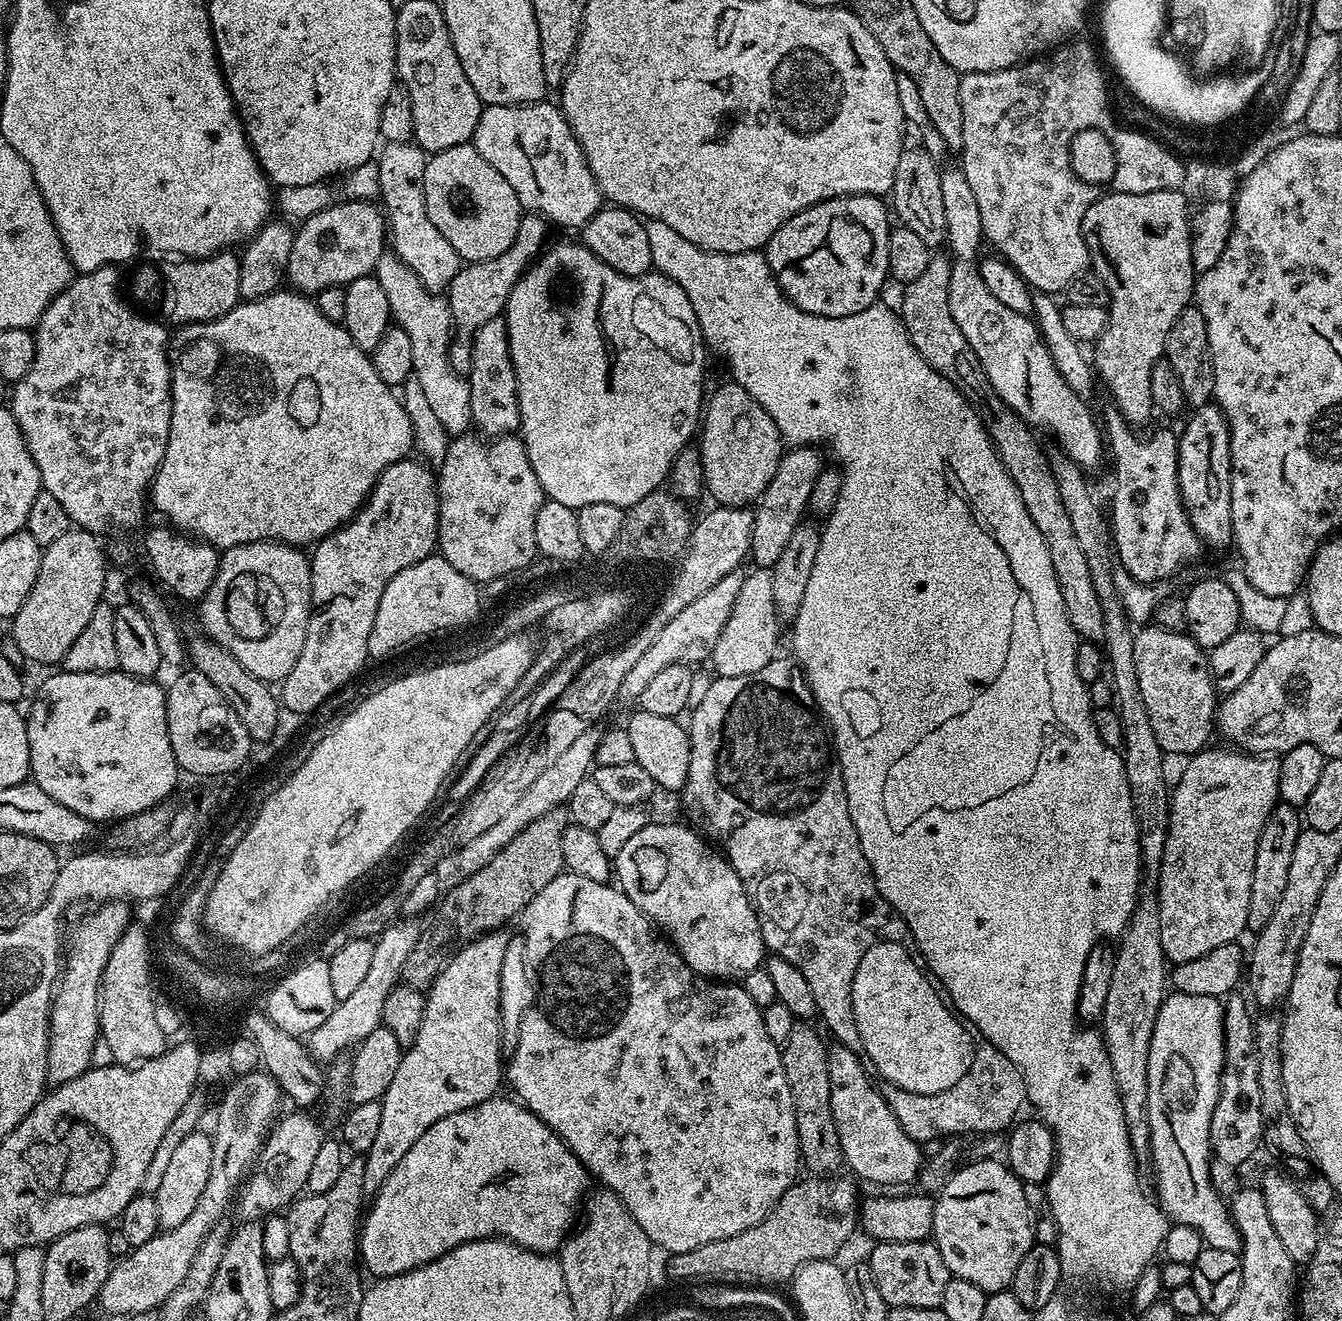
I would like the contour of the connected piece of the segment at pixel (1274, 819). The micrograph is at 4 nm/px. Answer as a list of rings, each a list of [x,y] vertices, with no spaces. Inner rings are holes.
[[[1277,803],[1272,809],[1266,826],[1258,838],[1258,850],[1254,854],[1254,879],[1250,881],[1250,910],[1248,911],[1249,933],[1261,932],[1274,914],[1274,906],[1282,899],[1286,890],[1286,878],[1289,876],[1290,858],[1293,857],[1294,844],[1302,829],[1302,816],[1293,805]]]

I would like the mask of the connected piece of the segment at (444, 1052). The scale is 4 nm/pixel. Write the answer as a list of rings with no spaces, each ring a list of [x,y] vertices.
[[[507,931],[486,932],[477,940],[463,945],[452,953],[448,963],[436,974],[432,987],[427,989],[424,1001],[424,1013],[412,1043],[403,1049],[398,1070],[390,1086],[386,1086],[386,1094],[380,1100],[382,1118],[378,1122],[378,1130],[374,1134],[374,1142],[370,1150],[363,1153],[364,1162],[364,1195],[371,1198],[390,1178],[390,1170],[402,1162],[406,1150],[434,1126],[446,1114],[458,1114],[458,1110],[466,1110],[475,1104],[492,1099],[501,1091],[502,1056],[500,1060],[500,1020],[502,1021],[502,997],[500,995],[500,975],[502,962],[506,958],[506,946],[510,936]]]

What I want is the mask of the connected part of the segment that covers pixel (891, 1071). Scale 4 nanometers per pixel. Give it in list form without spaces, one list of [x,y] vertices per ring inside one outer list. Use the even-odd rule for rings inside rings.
[[[887,940],[865,949],[859,960],[851,998],[861,1049],[891,1087],[916,1094],[941,1093],[970,1070],[976,1040],[908,950]]]

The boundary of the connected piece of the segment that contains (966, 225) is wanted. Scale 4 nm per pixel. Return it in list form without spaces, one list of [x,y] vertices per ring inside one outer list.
[[[945,167],[940,174],[942,210],[946,214],[944,235],[952,266],[948,291],[950,314],[954,322],[958,322],[958,330],[962,330],[966,342],[970,342],[970,350],[974,350],[998,398],[1033,429],[1045,428],[1053,432],[1060,443],[1057,444],[1059,451],[1065,452],[1081,469],[1089,470],[1100,460],[1102,430],[1097,417],[1096,420],[1092,417],[1085,401],[1054,366],[1054,358],[1042,332],[1031,320],[1033,317],[1010,310],[1010,306],[1002,306],[1002,302],[990,294],[986,282],[982,282],[980,244],[985,243],[982,214],[978,211],[974,190],[970,182],[966,182],[963,167],[955,167]]]

